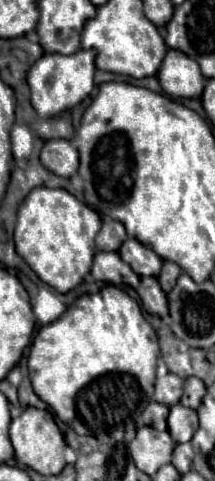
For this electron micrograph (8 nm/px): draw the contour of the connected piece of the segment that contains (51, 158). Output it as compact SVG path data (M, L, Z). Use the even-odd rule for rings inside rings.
M64 139L46 141L40 161L48 171L60 177L72 177L78 169L78 151Z

